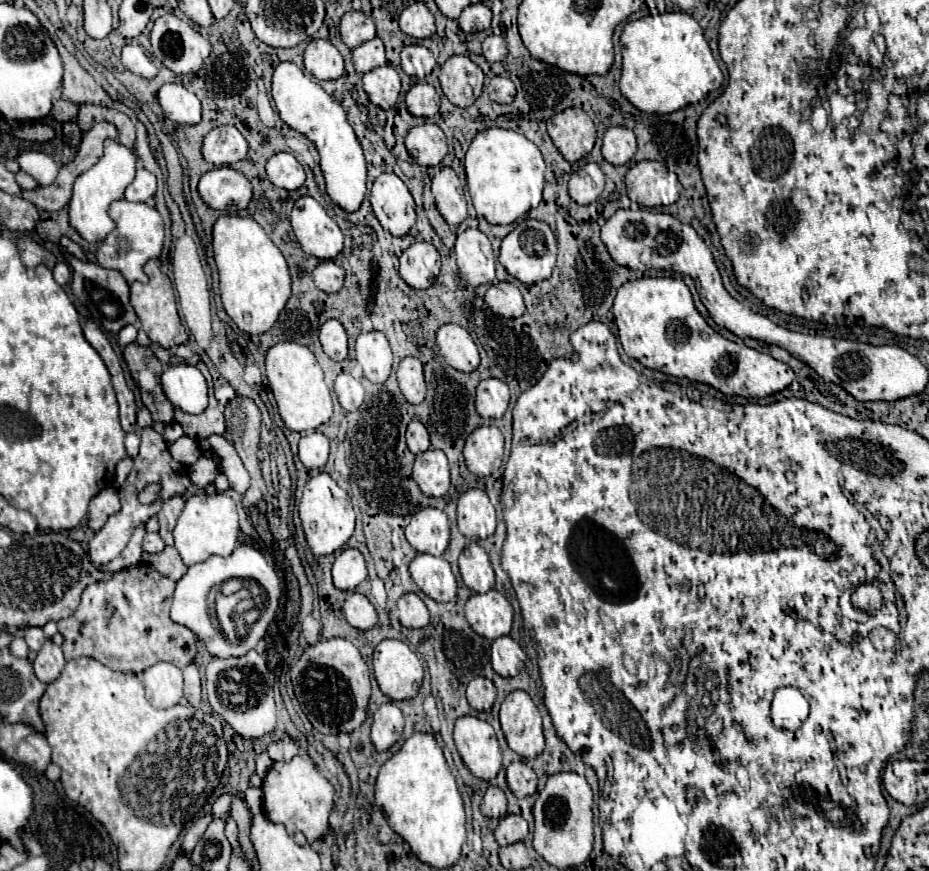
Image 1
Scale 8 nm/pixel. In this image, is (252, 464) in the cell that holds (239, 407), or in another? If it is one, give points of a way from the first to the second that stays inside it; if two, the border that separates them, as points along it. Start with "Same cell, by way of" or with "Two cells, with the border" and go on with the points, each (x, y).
Same cell, by way of (251, 414)

